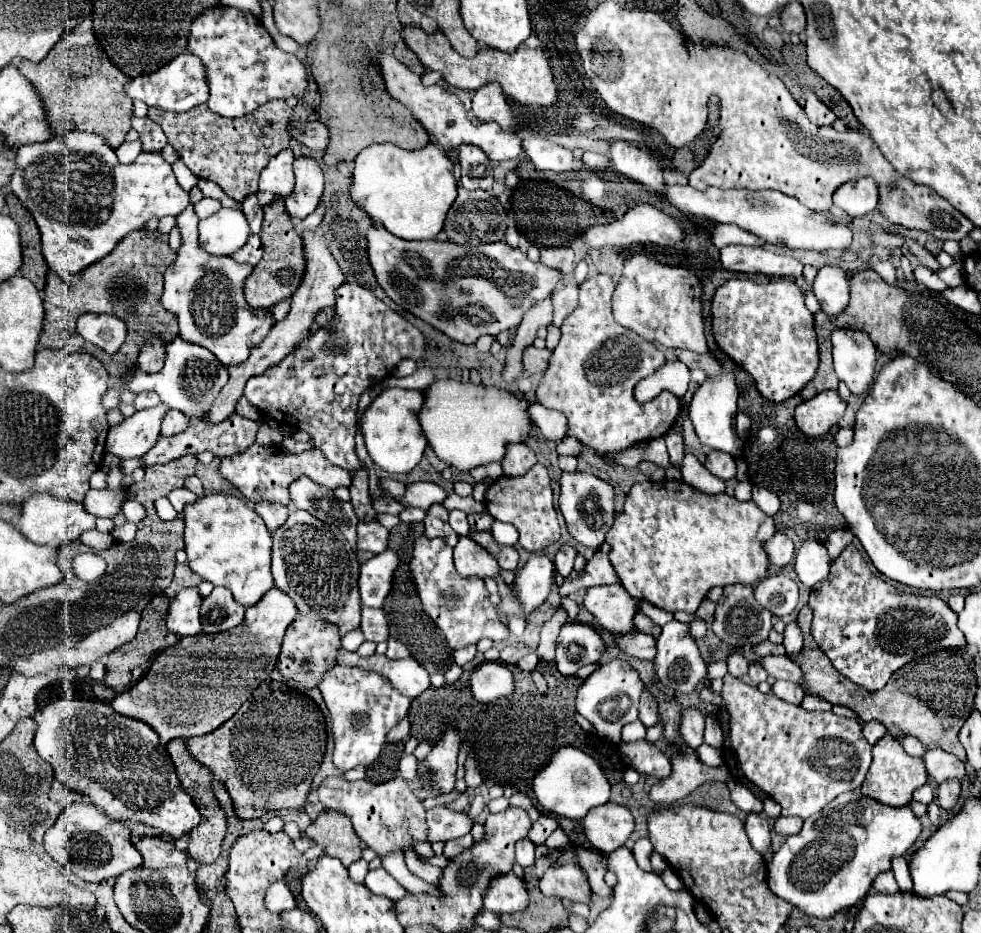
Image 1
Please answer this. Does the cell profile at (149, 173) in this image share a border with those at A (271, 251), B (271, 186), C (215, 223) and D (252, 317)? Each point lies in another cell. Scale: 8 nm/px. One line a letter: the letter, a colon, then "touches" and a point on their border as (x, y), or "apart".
A: apart
B: apart
C: apart
D: touches (183, 210)

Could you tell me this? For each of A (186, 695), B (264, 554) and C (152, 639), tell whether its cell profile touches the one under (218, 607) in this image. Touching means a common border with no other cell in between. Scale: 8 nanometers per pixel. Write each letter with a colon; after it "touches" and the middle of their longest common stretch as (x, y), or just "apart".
A: touches (226, 630)
B: touches (231, 594)
C: apart

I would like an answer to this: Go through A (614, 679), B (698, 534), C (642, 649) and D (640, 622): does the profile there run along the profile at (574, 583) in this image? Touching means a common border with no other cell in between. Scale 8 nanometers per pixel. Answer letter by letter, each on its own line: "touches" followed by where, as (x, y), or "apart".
A: apart
B: touches (611, 561)
C: apart
D: apart

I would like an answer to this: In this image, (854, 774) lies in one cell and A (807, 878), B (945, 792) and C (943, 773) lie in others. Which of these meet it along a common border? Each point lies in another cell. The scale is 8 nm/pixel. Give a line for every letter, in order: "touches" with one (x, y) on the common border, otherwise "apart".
A: touches (830, 802)
B: apart
C: apart

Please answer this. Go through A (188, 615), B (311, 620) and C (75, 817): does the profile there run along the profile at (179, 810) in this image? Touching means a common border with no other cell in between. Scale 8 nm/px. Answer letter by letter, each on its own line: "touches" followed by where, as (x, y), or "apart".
A: apart
B: apart
C: touches (108, 814)

